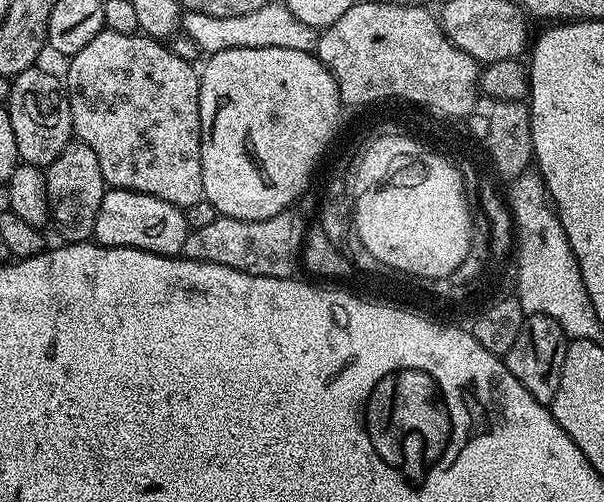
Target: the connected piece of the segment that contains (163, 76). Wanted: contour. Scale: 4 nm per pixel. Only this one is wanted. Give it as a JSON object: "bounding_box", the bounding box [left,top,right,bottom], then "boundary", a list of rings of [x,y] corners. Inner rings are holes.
{"bounding_box":[65,30,203,209],"boundary":[[[101,30],[85,49],[70,56],[67,67],[67,79],[65,75],[65,90],[69,109],[71,110],[71,130],[78,142],[89,145],[93,153],[97,153],[97,161],[101,164],[101,177],[106,181],[108,188],[120,191],[136,191],[149,197],[157,197],[161,201],[169,201],[169,205],[186,209],[189,205],[197,205],[197,201],[203,198],[203,178],[201,177],[201,109],[199,108],[199,77],[200,72],[196,64],[189,61],[181,61],[177,53],[171,51],[166,42],[151,39],[148,35],[129,33],[113,33],[109,30]]]}

